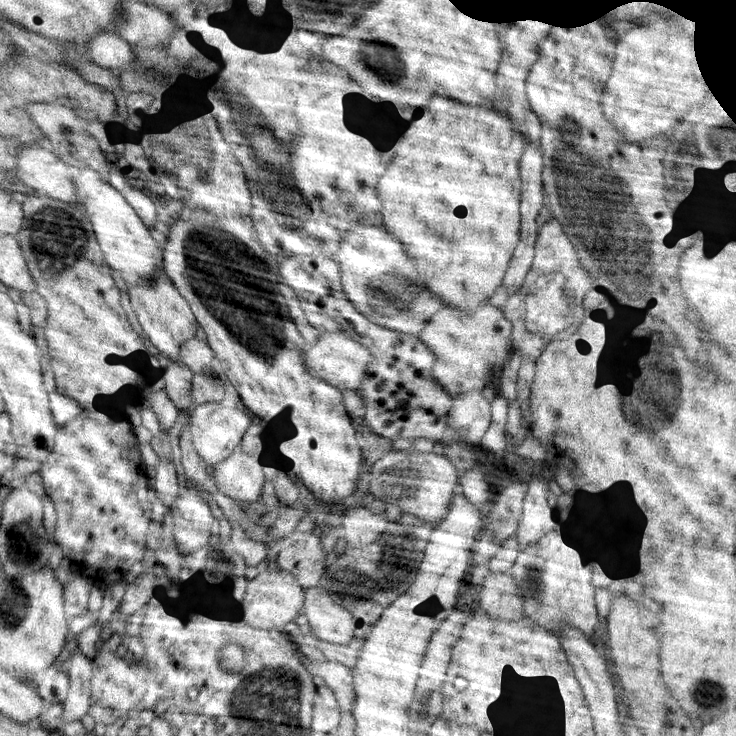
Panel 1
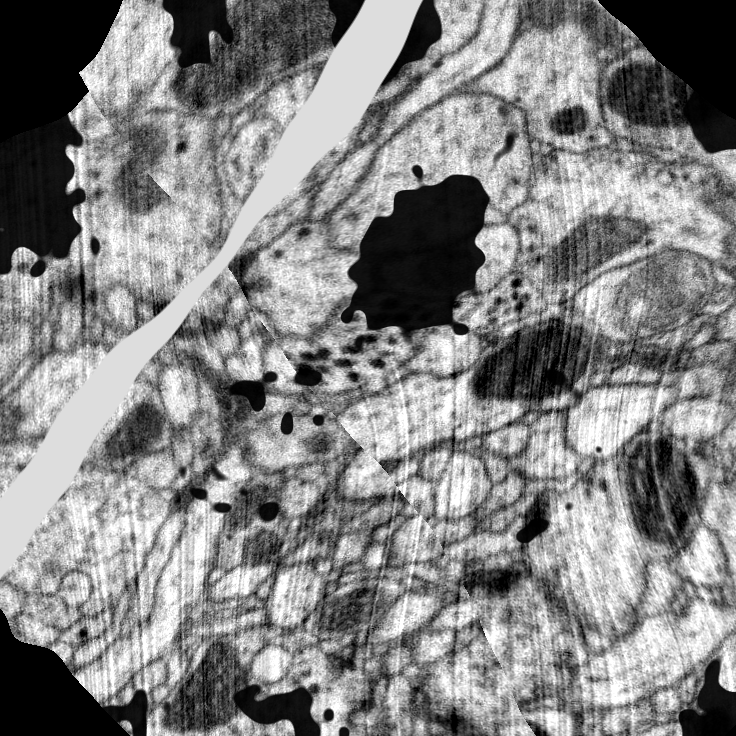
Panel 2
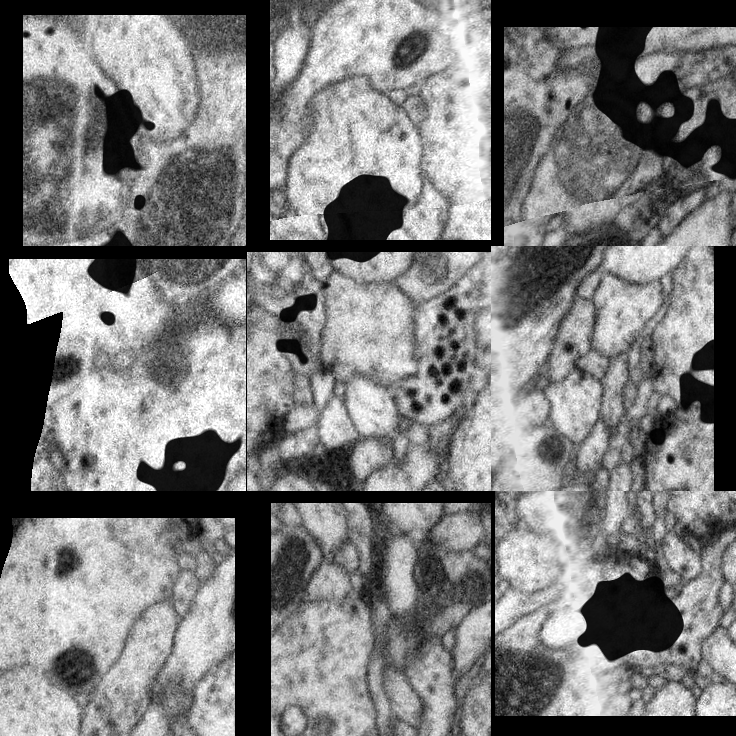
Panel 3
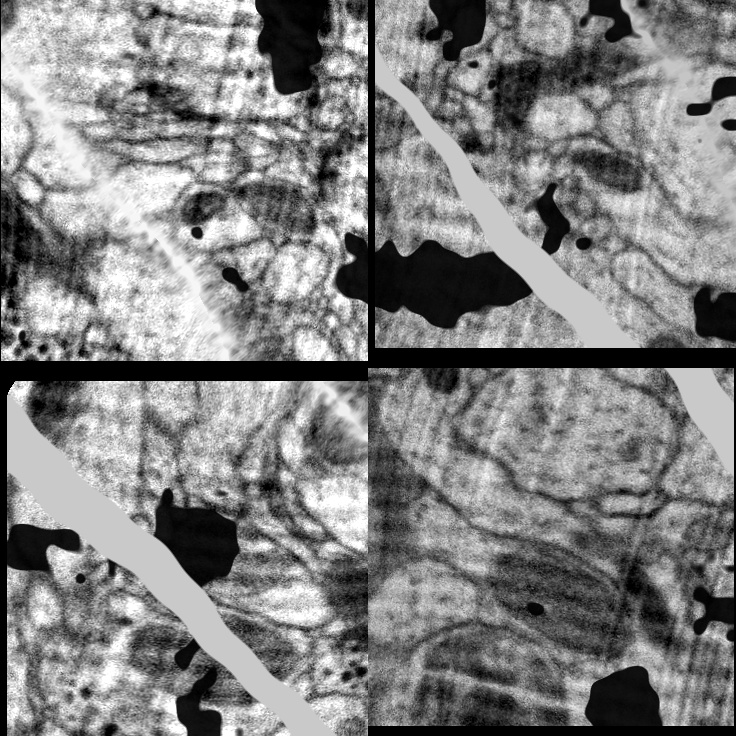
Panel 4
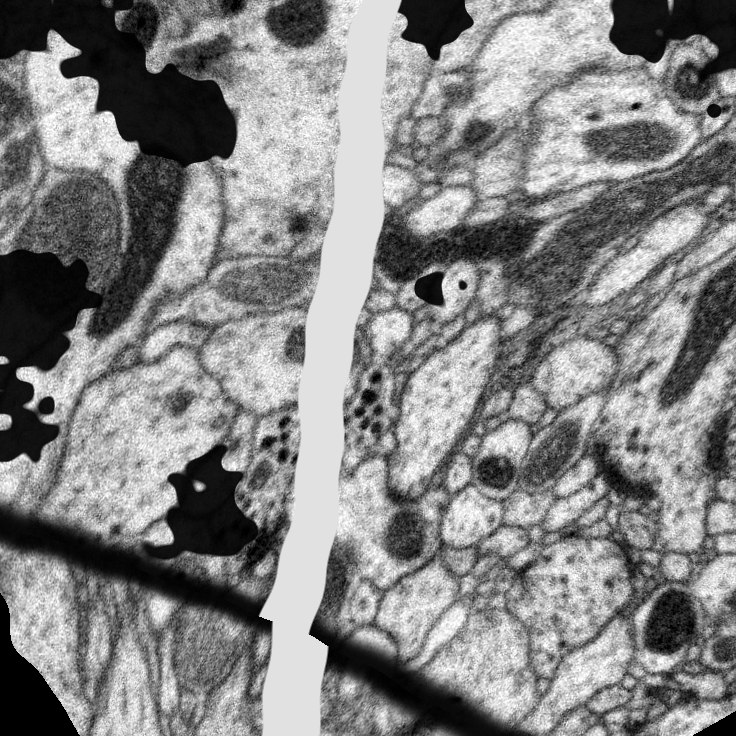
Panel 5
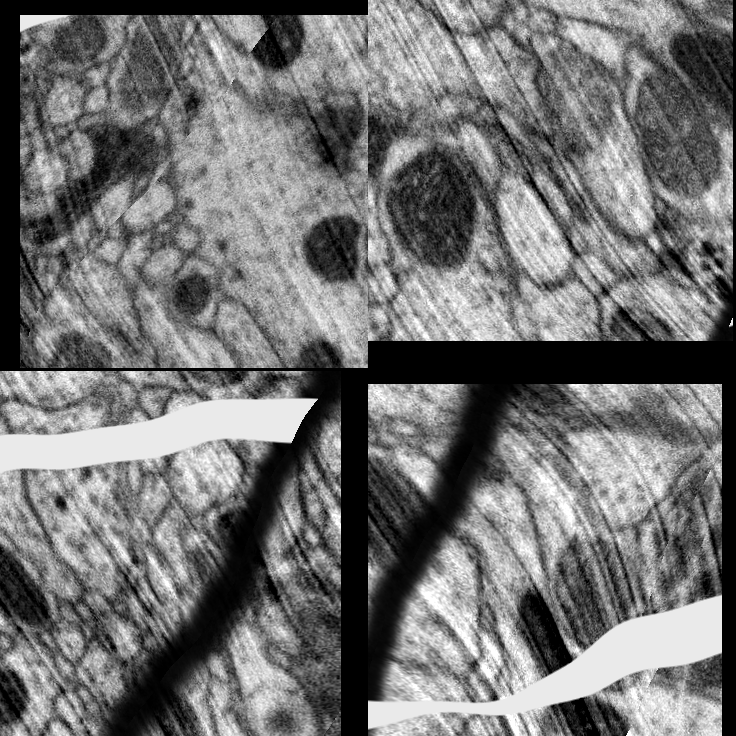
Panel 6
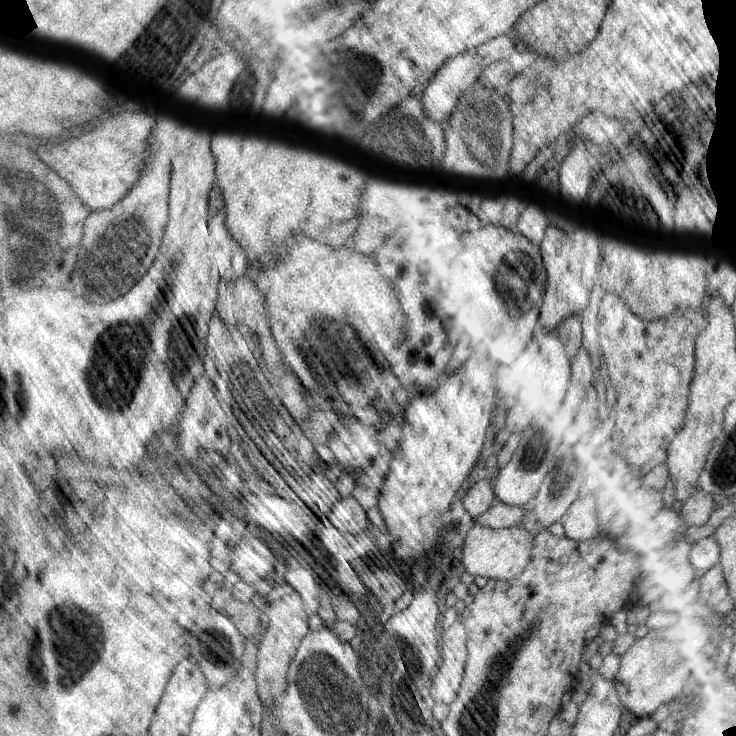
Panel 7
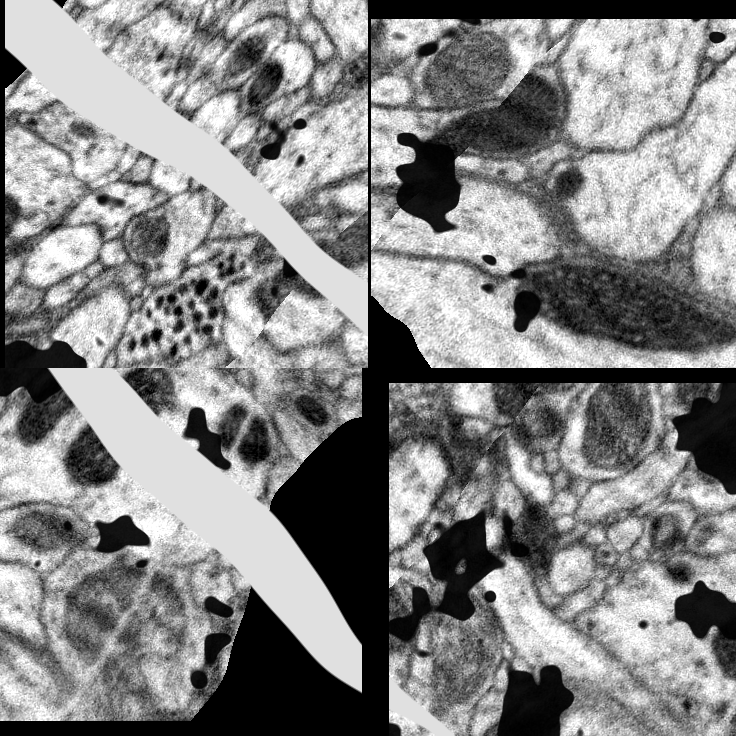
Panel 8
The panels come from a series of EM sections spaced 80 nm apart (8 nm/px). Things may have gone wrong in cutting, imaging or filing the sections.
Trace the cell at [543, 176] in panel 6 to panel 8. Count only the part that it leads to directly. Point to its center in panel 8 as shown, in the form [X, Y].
[60, 292]

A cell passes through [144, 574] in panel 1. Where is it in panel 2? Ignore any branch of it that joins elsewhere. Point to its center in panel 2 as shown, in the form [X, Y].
[397, 708]

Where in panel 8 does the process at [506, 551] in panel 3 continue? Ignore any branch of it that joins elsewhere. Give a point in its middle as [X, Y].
[343, 11]

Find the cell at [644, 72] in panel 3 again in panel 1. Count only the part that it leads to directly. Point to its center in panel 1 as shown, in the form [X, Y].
[104, 49]

